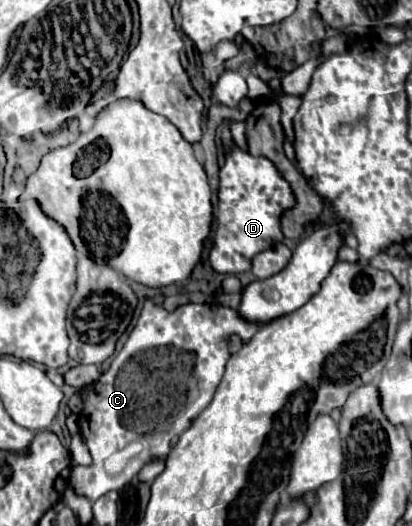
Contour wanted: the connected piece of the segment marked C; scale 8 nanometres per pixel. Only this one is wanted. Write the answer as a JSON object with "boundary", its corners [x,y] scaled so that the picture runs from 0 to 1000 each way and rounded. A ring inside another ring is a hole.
{"boundary":[[[357,567],[294,669],[269,684],[269,696],[240,722],[197,745],[201,776],[192,783],[192,821],[221,856],[226,882],[172,894],[167,920],[177,935],[231,954],[265,932],[294,932],[371,875],[367,859],[376,840],[381,871],[400,871],[415,833],[434,829],[468,791],[507,772],[536,726],[546,688],[556,684],[556,639],[580,635],[604,650],[619,631],[624,616],[585,608],[566,586],[532,578],[444,578],[405,593]],[[318,840],[337,840],[342,859],[318,867],[294,894],[265,897],[260,875]]]}

